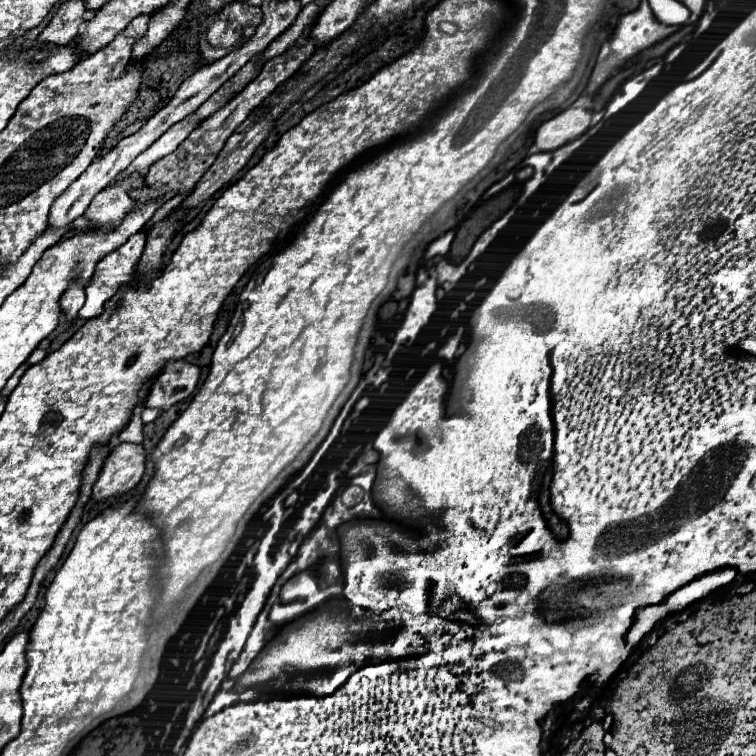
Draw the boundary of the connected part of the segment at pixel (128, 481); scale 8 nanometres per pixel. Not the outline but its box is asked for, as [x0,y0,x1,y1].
[92,444,146,500]

